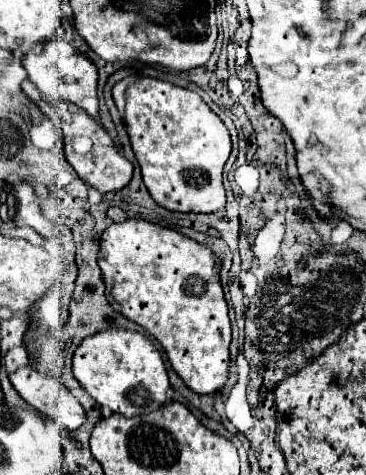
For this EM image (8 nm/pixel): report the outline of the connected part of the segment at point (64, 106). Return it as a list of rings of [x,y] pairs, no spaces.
[[[23,80],[21,88],[39,106],[39,110],[43,114],[47,114],[53,120],[53,124],[61,130],[63,144],[65,144],[65,154],[67,154],[67,162],[73,166],[73,170],[79,174],[79,178],[83,182],[87,182],[89,186],[93,186],[101,194],[105,194],[105,192],[117,192],[117,190],[125,188],[131,182],[133,164],[117,152],[117,148],[113,146],[109,134],[103,130],[103,126],[99,122],[95,124],[95,120],[91,116],[87,116],[83,110],[79,110],[73,104],[43,100],[43,96],[39,94],[39,90],[35,90],[35,84],[31,84],[29,80]]]

